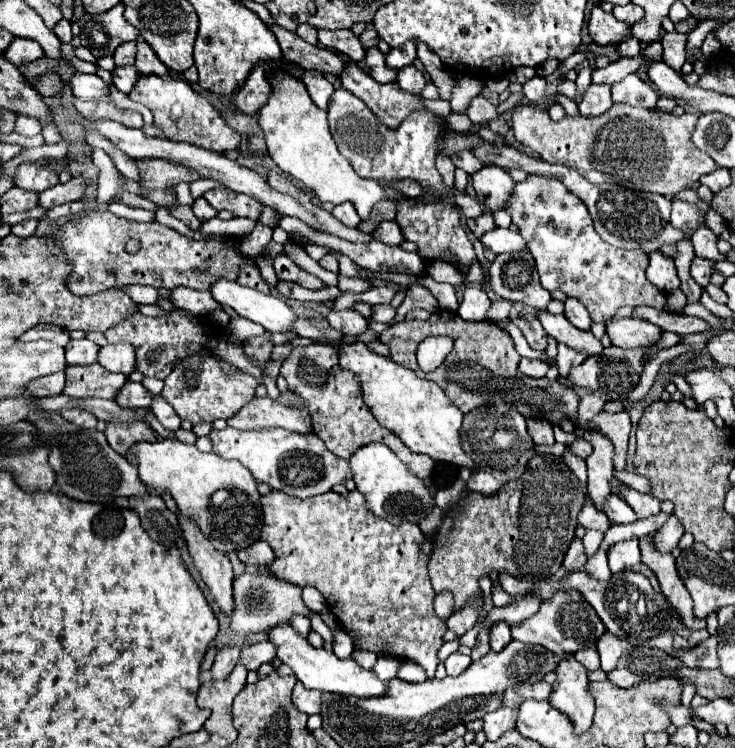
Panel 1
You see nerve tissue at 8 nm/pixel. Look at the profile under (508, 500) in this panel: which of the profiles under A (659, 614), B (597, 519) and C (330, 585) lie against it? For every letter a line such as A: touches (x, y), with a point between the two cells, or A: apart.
A: touches (543, 579)
B: touches (578, 512)
C: touches (429, 576)

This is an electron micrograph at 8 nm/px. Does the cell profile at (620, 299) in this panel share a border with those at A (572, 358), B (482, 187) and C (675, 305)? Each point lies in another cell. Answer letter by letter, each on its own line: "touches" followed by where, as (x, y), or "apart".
A: apart
B: touches (511, 196)
C: touches (665, 300)

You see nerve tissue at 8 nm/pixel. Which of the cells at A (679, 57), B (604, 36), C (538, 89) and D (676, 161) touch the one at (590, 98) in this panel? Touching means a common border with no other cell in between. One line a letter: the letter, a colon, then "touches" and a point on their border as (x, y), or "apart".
A: apart
B: apart
C: apart
D: touches (596, 116)

